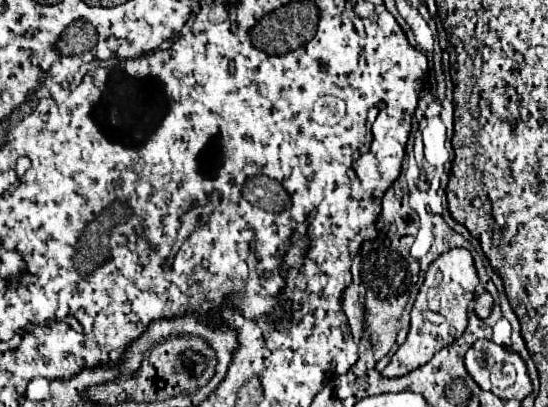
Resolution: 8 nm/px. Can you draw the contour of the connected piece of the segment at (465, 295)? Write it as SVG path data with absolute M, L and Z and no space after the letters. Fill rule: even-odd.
M453 248L441 254L437 260L433 260L425 274L425 282L417 294L417 300L411 312L411 328L409 328L407 340L393 354L391 362L383 370L383 376L387 378L405 376L411 370L427 364L441 348L461 338L467 328L469 302L473 300L477 286L479 286L479 278L469 250Z

